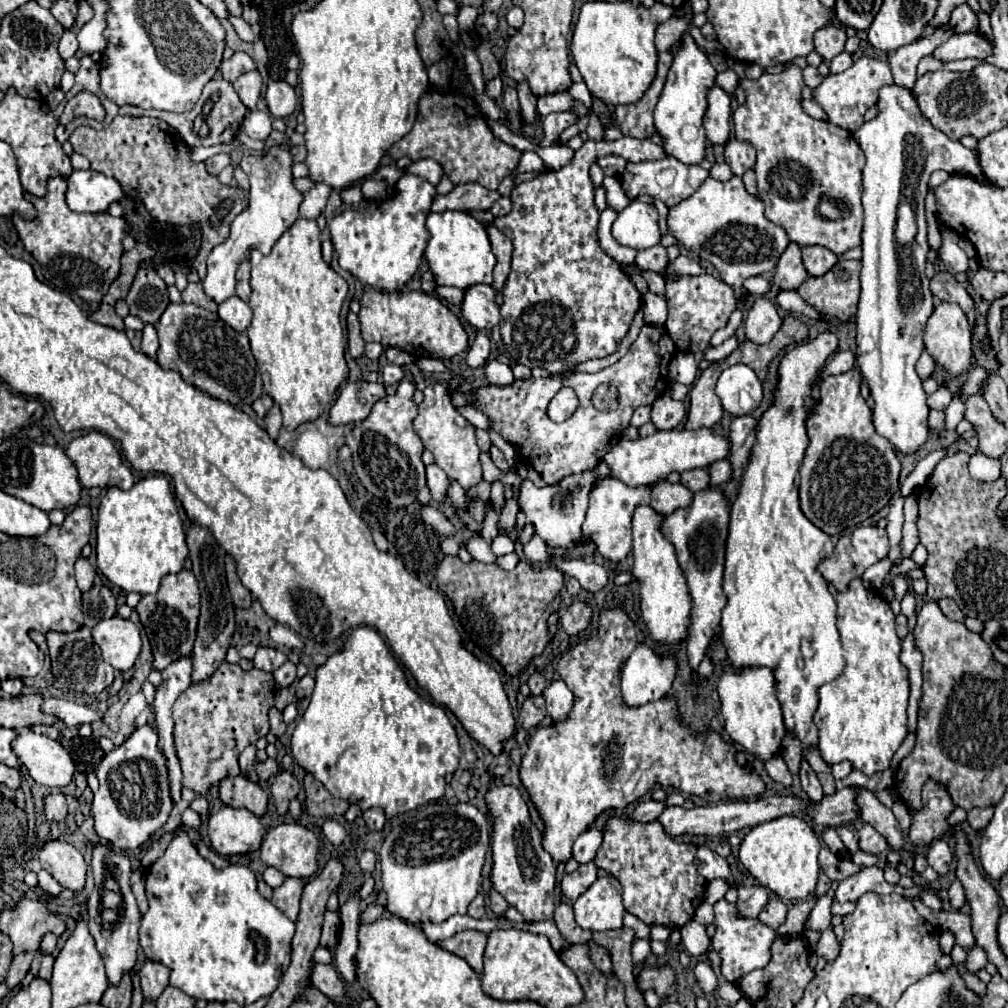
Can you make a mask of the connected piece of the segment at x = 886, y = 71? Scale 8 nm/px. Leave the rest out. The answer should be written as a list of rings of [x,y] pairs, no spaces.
[[[861,56],[845,72],[835,74],[835,76],[827,76],[815,88],[815,100],[827,112],[827,120],[831,124],[837,124],[849,132],[855,132],[855,128],[859,128],[859,124],[863,124],[865,112],[871,106],[875,106],[875,100],[879,100],[879,88],[883,88],[883,84],[893,84],[891,66],[887,62],[869,58],[869,56]]]

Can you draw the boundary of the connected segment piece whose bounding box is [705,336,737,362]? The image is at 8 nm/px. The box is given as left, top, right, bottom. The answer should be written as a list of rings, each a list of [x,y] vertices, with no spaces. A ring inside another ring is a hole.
[[[737,336],[725,340],[721,346],[709,346],[707,352],[705,352],[705,360],[709,360],[709,362],[719,362],[719,360],[727,358],[735,348],[737,348]]]

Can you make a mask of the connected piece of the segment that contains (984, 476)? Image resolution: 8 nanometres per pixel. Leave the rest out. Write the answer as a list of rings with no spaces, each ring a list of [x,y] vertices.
[[[977,452],[969,460],[969,472],[975,480],[997,480],[1001,476],[1001,462],[989,456],[983,456],[983,452]]]

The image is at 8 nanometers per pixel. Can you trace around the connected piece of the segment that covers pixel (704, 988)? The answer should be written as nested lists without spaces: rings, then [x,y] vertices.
[[[697,962],[695,968],[693,968],[693,974],[695,974],[695,980],[697,980],[701,992],[709,994],[709,992],[717,990],[717,984],[711,984],[711,980],[717,980],[715,972],[713,972],[713,968],[707,962]]]

